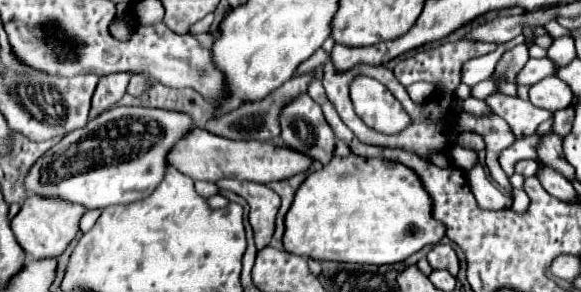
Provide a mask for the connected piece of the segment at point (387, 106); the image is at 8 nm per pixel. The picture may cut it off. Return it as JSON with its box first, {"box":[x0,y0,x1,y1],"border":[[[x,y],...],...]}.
{"box":[351,77,411,135],"border":[[[357,77],[351,83],[351,101],[355,113],[365,121],[365,125],[379,133],[393,135],[411,123],[401,103],[375,79]]]}

